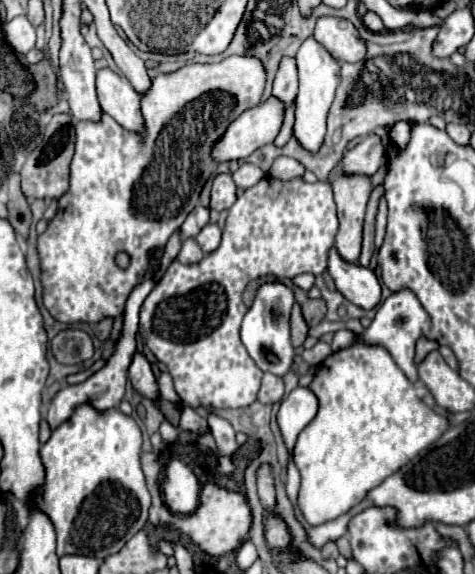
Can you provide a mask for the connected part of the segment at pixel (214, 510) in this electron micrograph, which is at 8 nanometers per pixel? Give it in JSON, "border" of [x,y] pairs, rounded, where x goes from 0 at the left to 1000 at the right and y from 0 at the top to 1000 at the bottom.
{"border":[[[309,787],[297,794],[297,808],[301,808],[301,826],[305,826],[307,843],[314,847],[314,857],[320,866],[318,889],[314,889],[314,909],[322,916],[339,916],[352,913],[385,930],[394,930],[432,965],[440,969],[465,969],[465,965],[482,965],[491,958],[499,958],[524,930],[524,916],[528,916],[528,889],[524,878],[516,871],[516,864],[507,864],[503,857],[486,857],[474,854],[457,843],[432,843],[432,850],[423,854],[423,878],[415,882],[415,892],[398,895],[398,899],[381,899],[381,895],[364,895],[339,866],[335,854],[335,824],[339,808],[333,794],[322,787]]]}

